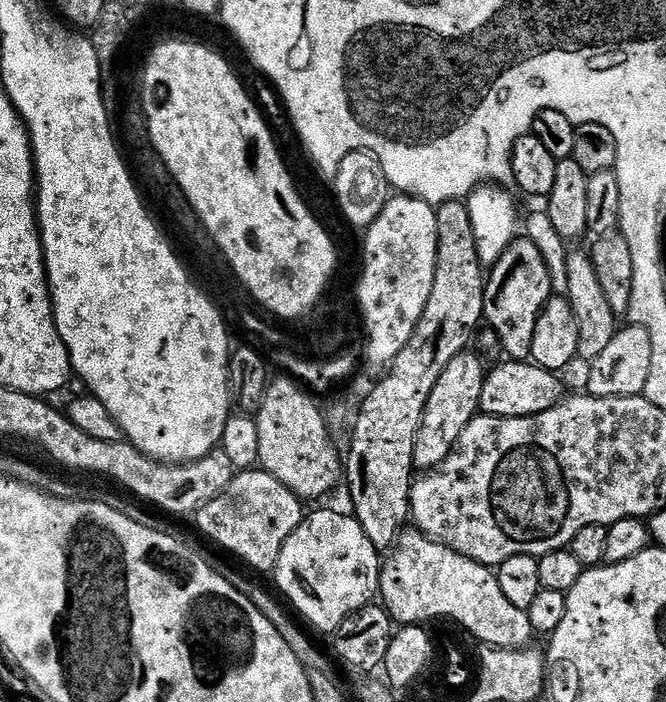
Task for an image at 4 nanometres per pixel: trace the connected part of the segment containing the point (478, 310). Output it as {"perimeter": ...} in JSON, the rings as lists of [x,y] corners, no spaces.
{"perimeter":[[[451,200],[436,208],[438,218],[438,262],[434,290],[417,328],[471,328],[477,331],[484,320],[486,272],[476,250],[476,239],[464,200]]]}

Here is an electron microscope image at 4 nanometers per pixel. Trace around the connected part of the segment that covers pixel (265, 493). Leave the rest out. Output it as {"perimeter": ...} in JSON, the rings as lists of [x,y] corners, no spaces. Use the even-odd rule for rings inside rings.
{"perimeter":[[[240,470],[233,475],[221,496],[202,505],[194,520],[214,543],[225,548],[225,553],[233,552],[237,561],[245,560],[250,567],[271,573],[286,538],[294,534],[305,515],[306,508],[300,497],[282,486],[278,478],[263,470]]]}

